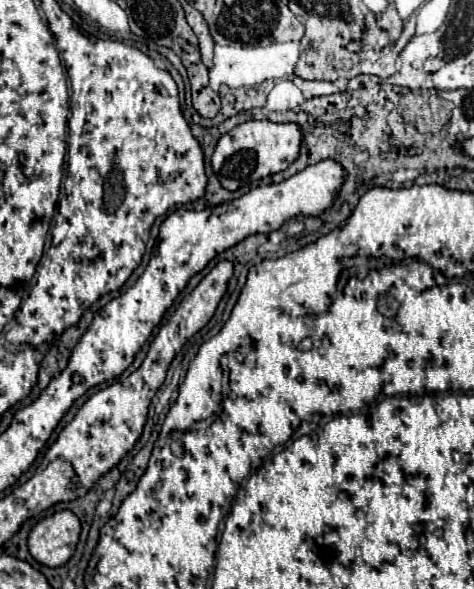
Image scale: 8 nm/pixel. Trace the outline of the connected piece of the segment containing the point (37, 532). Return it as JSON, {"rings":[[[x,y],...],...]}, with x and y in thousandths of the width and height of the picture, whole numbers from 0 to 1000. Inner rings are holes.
{"rings":[[[148,866],[114,869],[76,886],[59,907],[59,934],[76,954],[118,964],[148,951],[169,910],[169,883]]]}

